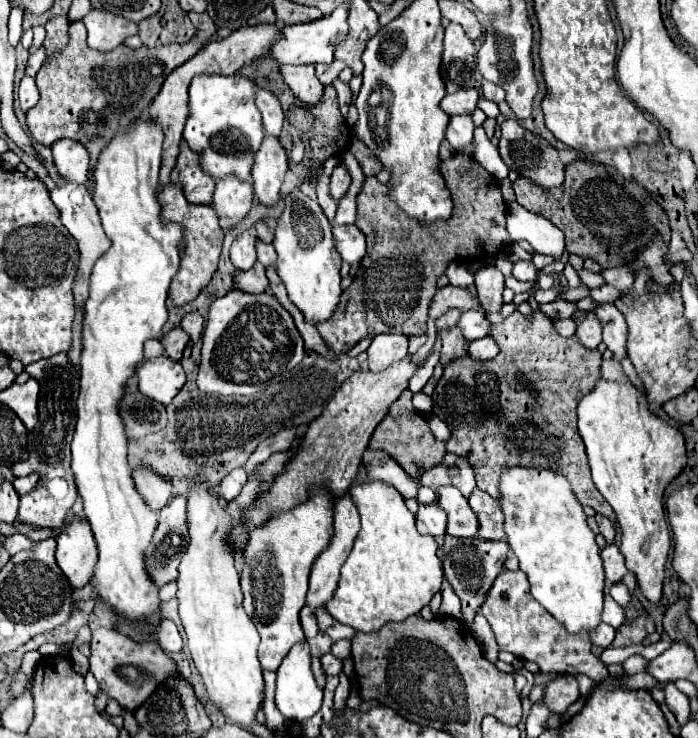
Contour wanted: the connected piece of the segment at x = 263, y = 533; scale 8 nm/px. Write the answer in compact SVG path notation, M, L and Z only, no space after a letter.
M312 486L308 490L308 498L294 506L288 512L274 512L262 526L250 530L248 542L242 550L242 564L240 564L240 586L244 592L244 610L252 618L258 634L260 634L260 646L258 646L258 660L262 668L276 670L290 652L292 644L304 640L304 632L300 628L298 614L302 606L306 604L306 590L308 590L308 576L314 560L320 552L330 544L330 538L334 536L334 496L324 486Z

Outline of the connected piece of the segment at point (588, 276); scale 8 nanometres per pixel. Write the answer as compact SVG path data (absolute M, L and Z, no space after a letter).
M582 270L582 272L580 272L580 278L582 278L582 282L584 282L588 288L600 288L600 286L606 284L600 274L594 274L594 272L588 272L588 270Z

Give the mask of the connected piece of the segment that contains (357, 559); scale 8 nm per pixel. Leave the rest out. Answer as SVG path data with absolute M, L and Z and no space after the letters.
M354 482L350 494L362 516L362 528L354 540L354 550L342 566L338 590L326 610L340 624L360 632L374 632L388 622L402 622L430 604L442 584L442 568L436 556L438 544L432 536L418 534L414 514L406 508L402 494L394 486Z

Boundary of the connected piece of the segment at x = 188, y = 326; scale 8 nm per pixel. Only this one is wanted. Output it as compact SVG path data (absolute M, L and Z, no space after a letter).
M190 312L190 314L182 320L180 326L186 330L186 334L190 336L192 342L198 342L198 338L200 338L200 334L202 334L202 324L204 324L202 316L200 316L198 312Z

